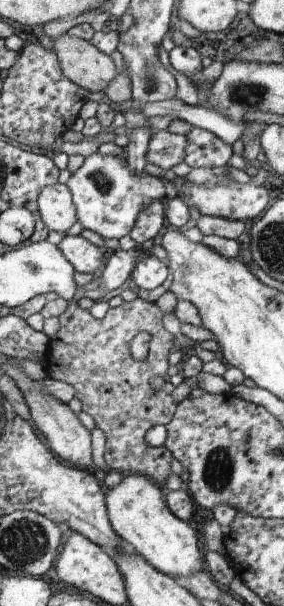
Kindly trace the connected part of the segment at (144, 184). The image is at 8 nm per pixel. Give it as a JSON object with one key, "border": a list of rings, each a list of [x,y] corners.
{"border":[[[97,151],[84,157],[83,164],[66,183],[74,197],[78,221],[85,229],[99,233],[103,238],[126,237],[137,224],[138,216],[155,201],[165,200],[165,186],[159,177],[148,173],[135,174],[126,158],[101,155]]]}

